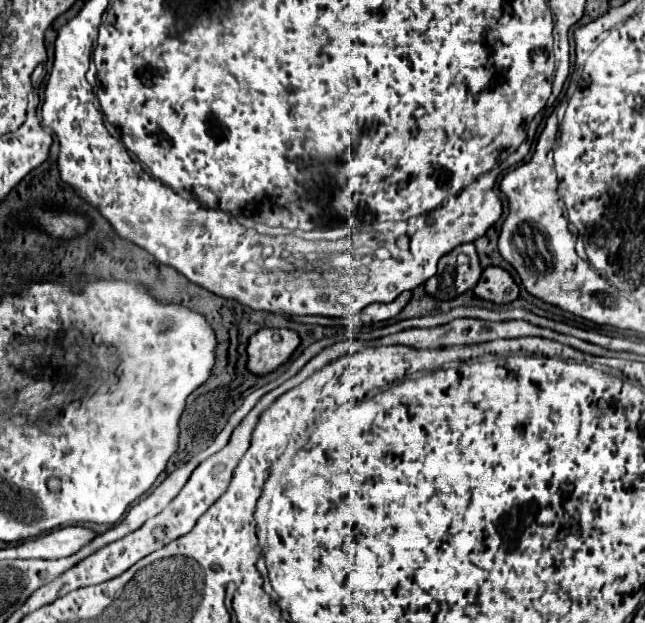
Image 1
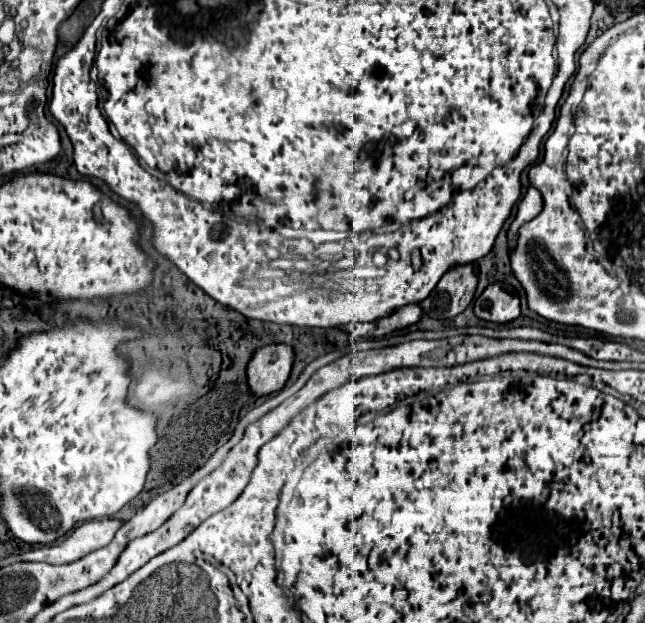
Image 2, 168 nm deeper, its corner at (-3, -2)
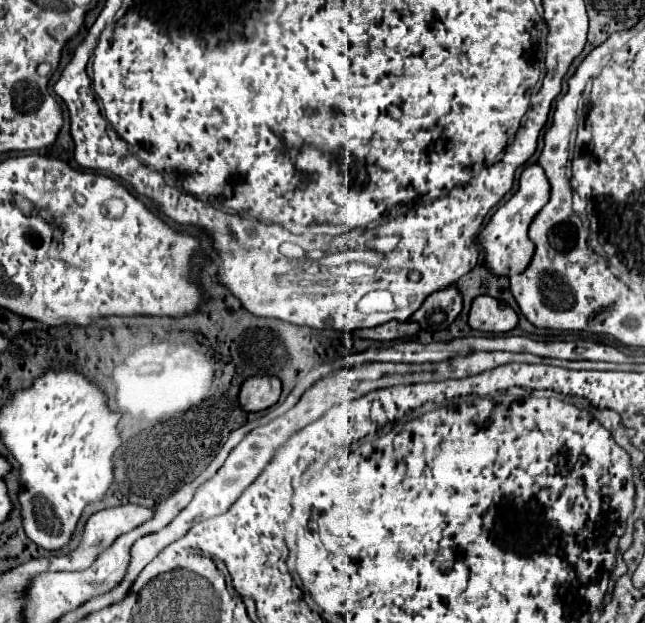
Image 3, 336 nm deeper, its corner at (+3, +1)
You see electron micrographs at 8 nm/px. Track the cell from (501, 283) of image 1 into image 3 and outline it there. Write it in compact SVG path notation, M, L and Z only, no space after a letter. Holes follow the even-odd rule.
M481 295L473 301L469 311L469 327L483 333L507 333L515 329L517 313L503 301Z

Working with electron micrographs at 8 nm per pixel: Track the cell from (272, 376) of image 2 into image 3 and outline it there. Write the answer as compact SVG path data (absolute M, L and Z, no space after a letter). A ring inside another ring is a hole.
M249 377L239 391L239 405L245 413L257 413L273 407L281 397L277 377Z

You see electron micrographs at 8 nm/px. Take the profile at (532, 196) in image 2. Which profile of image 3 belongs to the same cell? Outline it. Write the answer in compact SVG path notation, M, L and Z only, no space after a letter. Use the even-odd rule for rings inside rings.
M537 161L527 165L519 177L517 193L493 213L487 227L479 233L477 243L485 251L485 267L495 277L511 277L511 275L523 273L529 267L535 245L529 239L527 231L531 221L537 217L537 213L547 205L549 193L551 193L551 185L549 185L549 179L545 177L545 171L541 171L541 165Z

